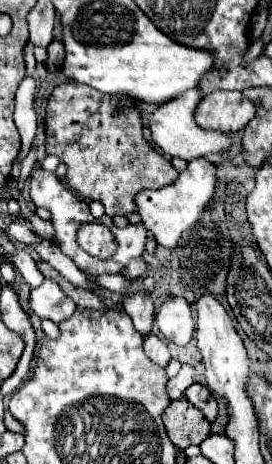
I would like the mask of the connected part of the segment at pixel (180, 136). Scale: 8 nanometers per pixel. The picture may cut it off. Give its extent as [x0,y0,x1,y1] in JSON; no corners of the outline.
[149,88,233,160]

